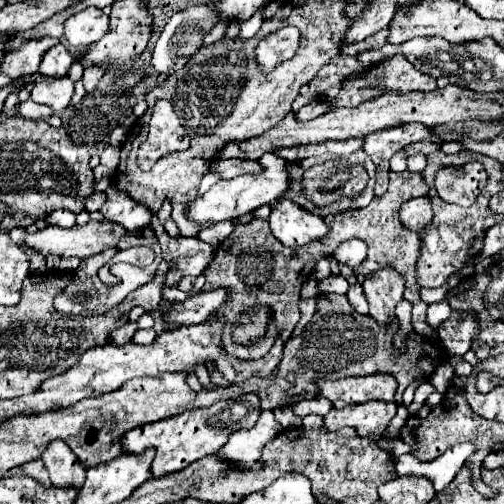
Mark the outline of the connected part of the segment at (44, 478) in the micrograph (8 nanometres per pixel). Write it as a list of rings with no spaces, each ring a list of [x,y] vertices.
[[[37,458],[35,462],[27,462],[27,464],[23,464],[23,466],[21,466],[21,470],[23,470],[23,474],[25,474],[25,476],[31,476],[31,478],[39,480],[39,482],[41,482],[41,484],[45,484],[45,486],[49,486],[49,484],[51,484],[49,474],[47,474],[47,470],[45,470],[45,466],[43,466],[43,460],[41,460],[41,458]]]

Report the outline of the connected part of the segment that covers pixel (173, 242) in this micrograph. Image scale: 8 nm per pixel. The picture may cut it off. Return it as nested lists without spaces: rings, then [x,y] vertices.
[[[153,216],[151,228],[157,232],[157,240],[163,250],[163,260],[171,262],[171,270],[165,276],[163,288],[175,288],[179,280],[187,274],[199,276],[215,256],[215,248],[199,238],[171,238],[159,224],[157,216]]]

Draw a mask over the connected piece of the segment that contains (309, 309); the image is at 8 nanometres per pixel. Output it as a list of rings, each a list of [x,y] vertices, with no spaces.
[[[307,298],[307,300],[299,300],[299,310],[301,310],[301,320],[299,320],[299,324],[295,326],[295,330],[293,330],[293,336],[297,336],[297,334],[301,334],[301,328],[311,320],[311,316],[315,314],[315,302],[317,302],[317,298]]]

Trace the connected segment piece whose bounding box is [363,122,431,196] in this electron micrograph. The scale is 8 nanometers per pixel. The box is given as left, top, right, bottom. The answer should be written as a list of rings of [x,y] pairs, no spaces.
[[[407,124],[407,126],[391,126],[391,130],[377,130],[365,138],[365,154],[375,162],[377,166],[377,184],[375,194],[381,196],[387,190],[387,176],[389,176],[389,160],[391,156],[419,140],[425,140],[431,136],[429,126]]]

